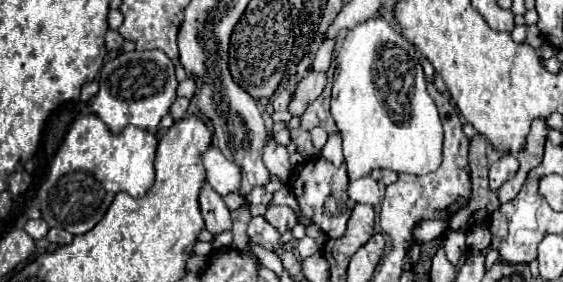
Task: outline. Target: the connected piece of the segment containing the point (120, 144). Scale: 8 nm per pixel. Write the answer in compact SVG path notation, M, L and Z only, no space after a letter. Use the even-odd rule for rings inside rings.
M95 114L77 118L53 156L49 176L39 186L37 198L41 202L41 218L49 226L59 226L73 236L89 232L117 192L127 192L133 198L141 198L153 186L157 138L143 132L137 126L125 126L123 132L113 134Z

